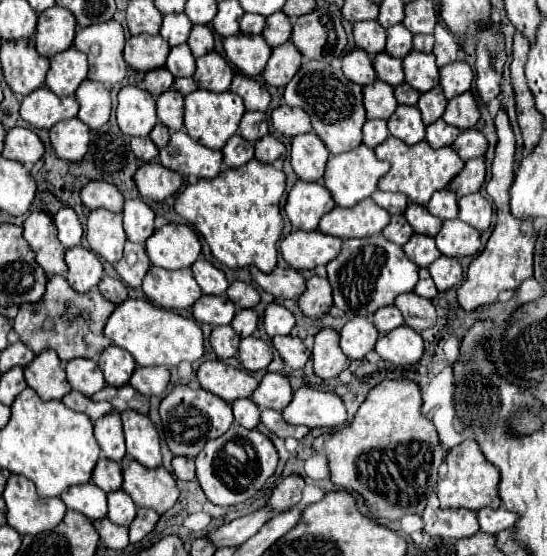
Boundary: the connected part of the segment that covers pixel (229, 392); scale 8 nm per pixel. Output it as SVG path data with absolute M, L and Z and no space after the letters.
M220 360L202 362L196 374L204 390L210 390L212 394L220 396L226 402L248 398L258 386L258 380L250 376L246 370L226 366Z

